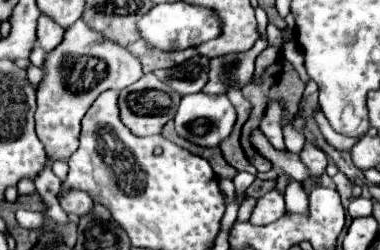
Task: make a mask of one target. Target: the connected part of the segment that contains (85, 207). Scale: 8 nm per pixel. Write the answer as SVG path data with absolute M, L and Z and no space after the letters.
M82 190L64 192L60 196L60 204L62 204L62 208L64 208L66 214L76 214L78 218L82 218L86 214L92 214L92 210L94 210L94 202Z

